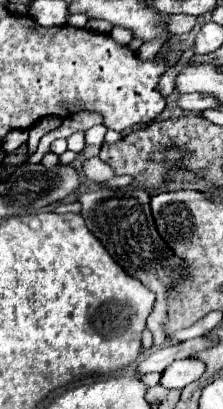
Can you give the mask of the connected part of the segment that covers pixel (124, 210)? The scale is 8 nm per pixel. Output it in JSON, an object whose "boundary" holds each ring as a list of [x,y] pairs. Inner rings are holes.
{"boundary":[[[100,188],[78,196],[82,204],[80,216],[86,220],[88,230],[102,242],[102,246],[112,254],[112,258],[130,274],[136,276],[146,288],[156,294],[156,304],[148,316],[148,330],[154,334],[154,344],[166,340],[164,316],[166,316],[166,288],[178,280],[182,260],[172,254],[172,250],[160,238],[154,218],[150,212],[150,194],[146,190],[128,190],[128,188]]]}

